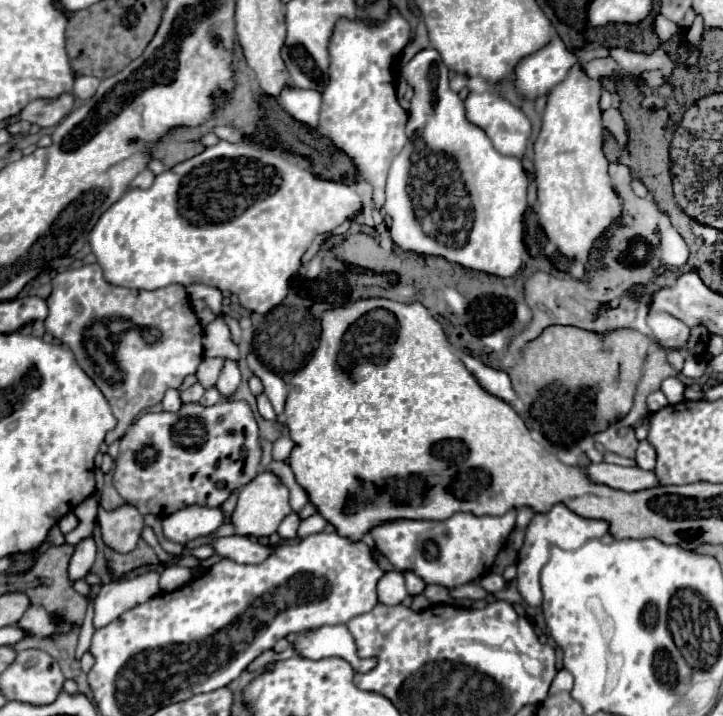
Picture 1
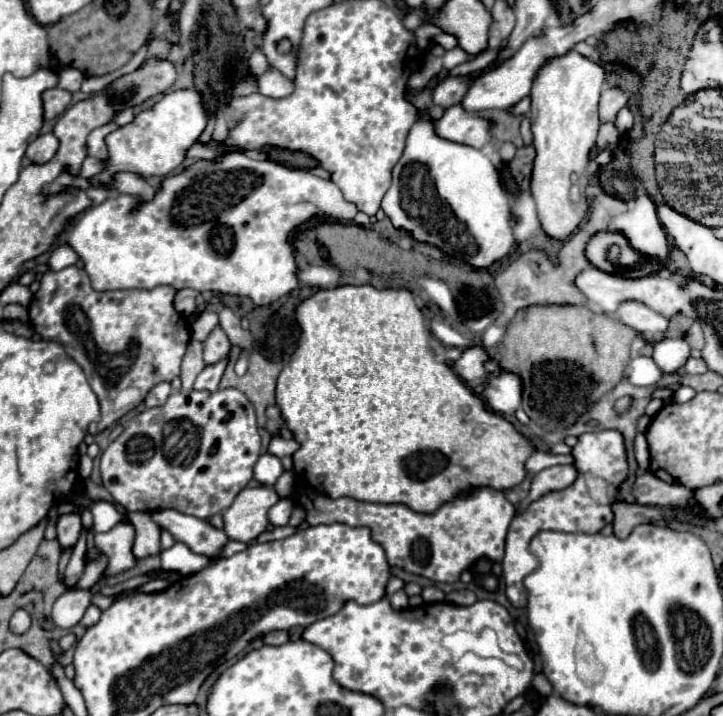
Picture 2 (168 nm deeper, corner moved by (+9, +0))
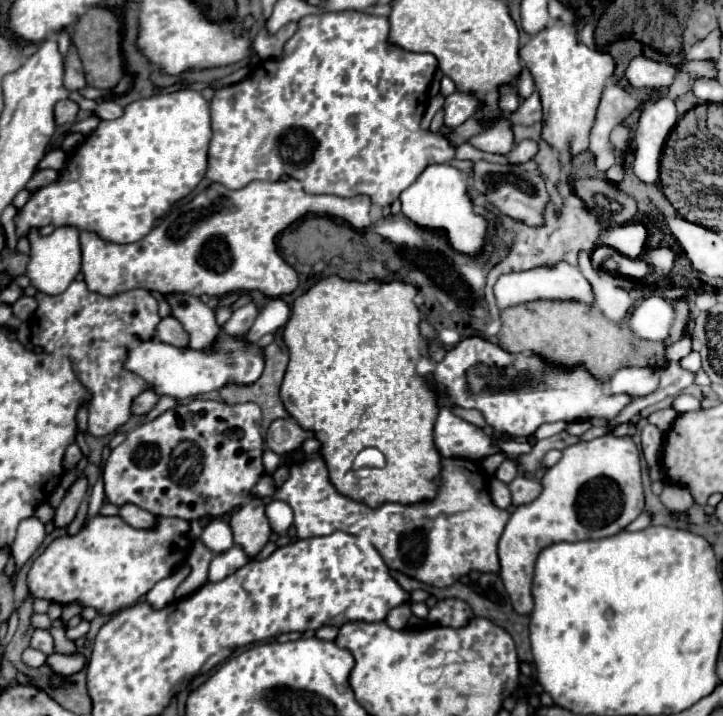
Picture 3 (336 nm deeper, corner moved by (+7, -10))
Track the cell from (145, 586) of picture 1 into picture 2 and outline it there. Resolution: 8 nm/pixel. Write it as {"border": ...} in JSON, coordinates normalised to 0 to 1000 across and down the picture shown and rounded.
{"border":[[[126,844],[123,849],[120,849],[120,855],[118,855],[118,860],[112,863],[112,874],[118,874],[118,877],[123,877],[123,874],[129,874],[129,872],[134,872],[134,866],[140,863],[140,852],[131,846],[131,844]]]}

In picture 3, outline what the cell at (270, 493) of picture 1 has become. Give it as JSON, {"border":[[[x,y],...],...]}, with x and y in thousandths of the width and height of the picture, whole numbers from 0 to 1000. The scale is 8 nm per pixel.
{"border":[[[344,701],[317,723],[322,737],[322,754],[336,765],[342,779],[353,779],[372,757],[375,735],[367,721],[364,701]]]}

